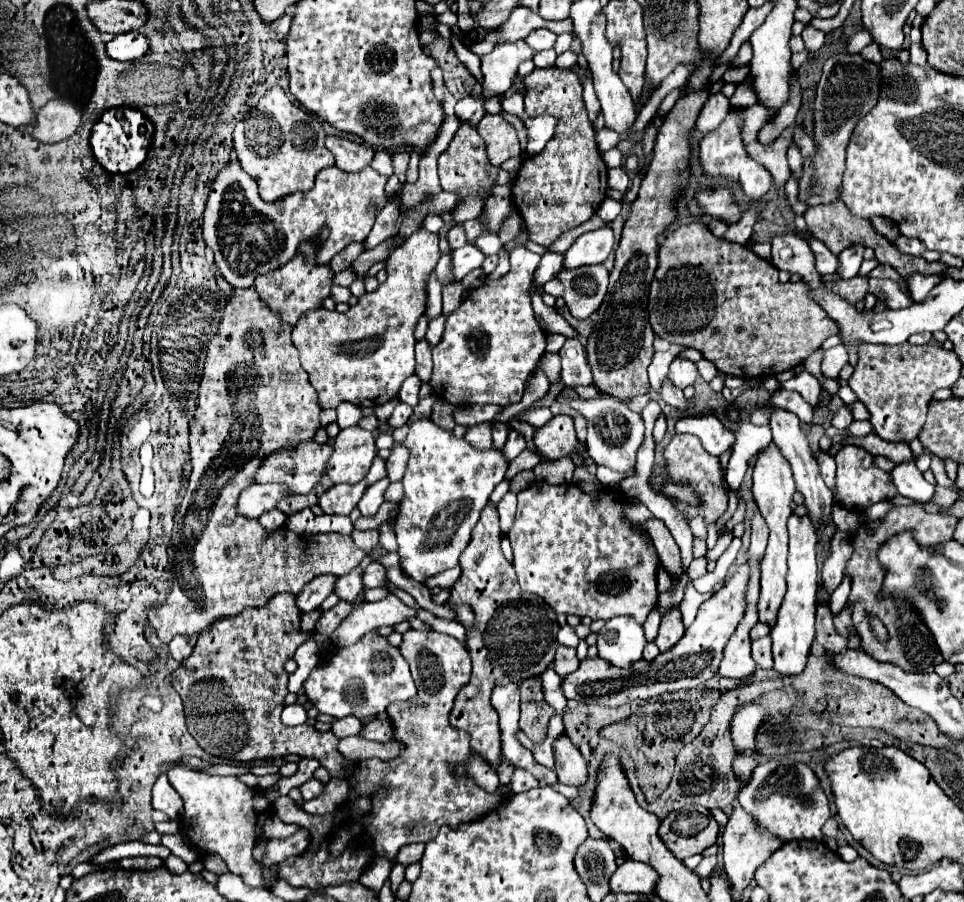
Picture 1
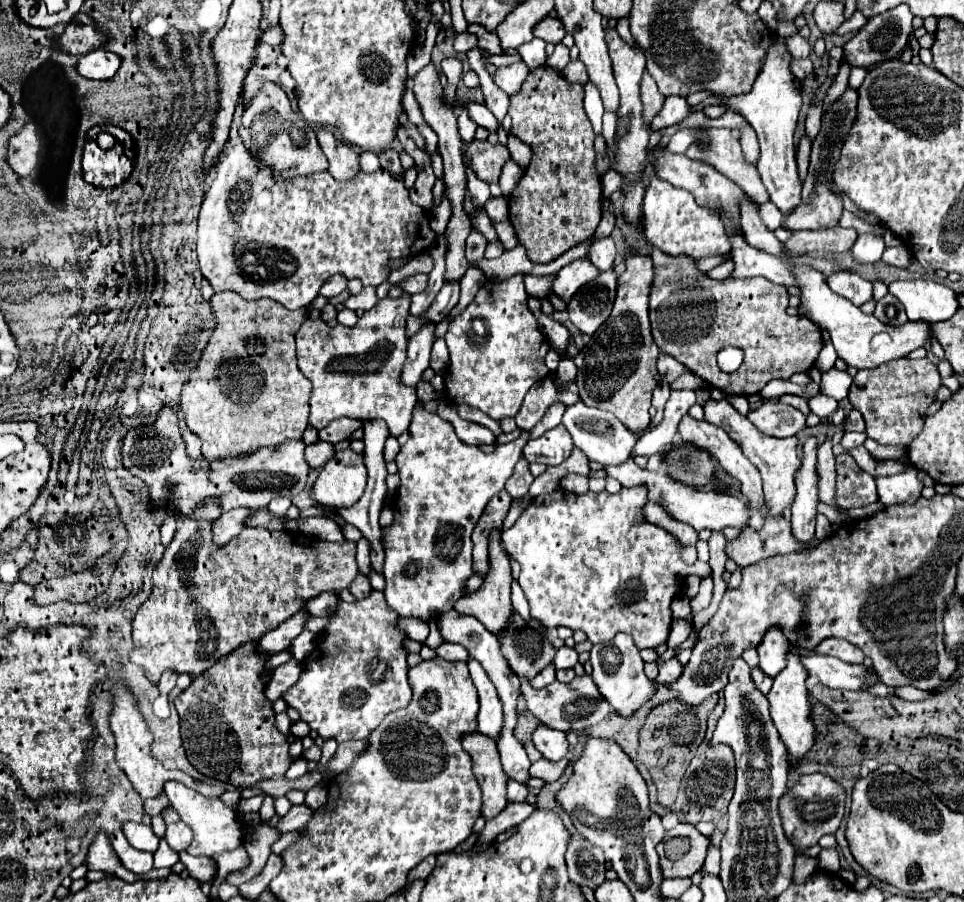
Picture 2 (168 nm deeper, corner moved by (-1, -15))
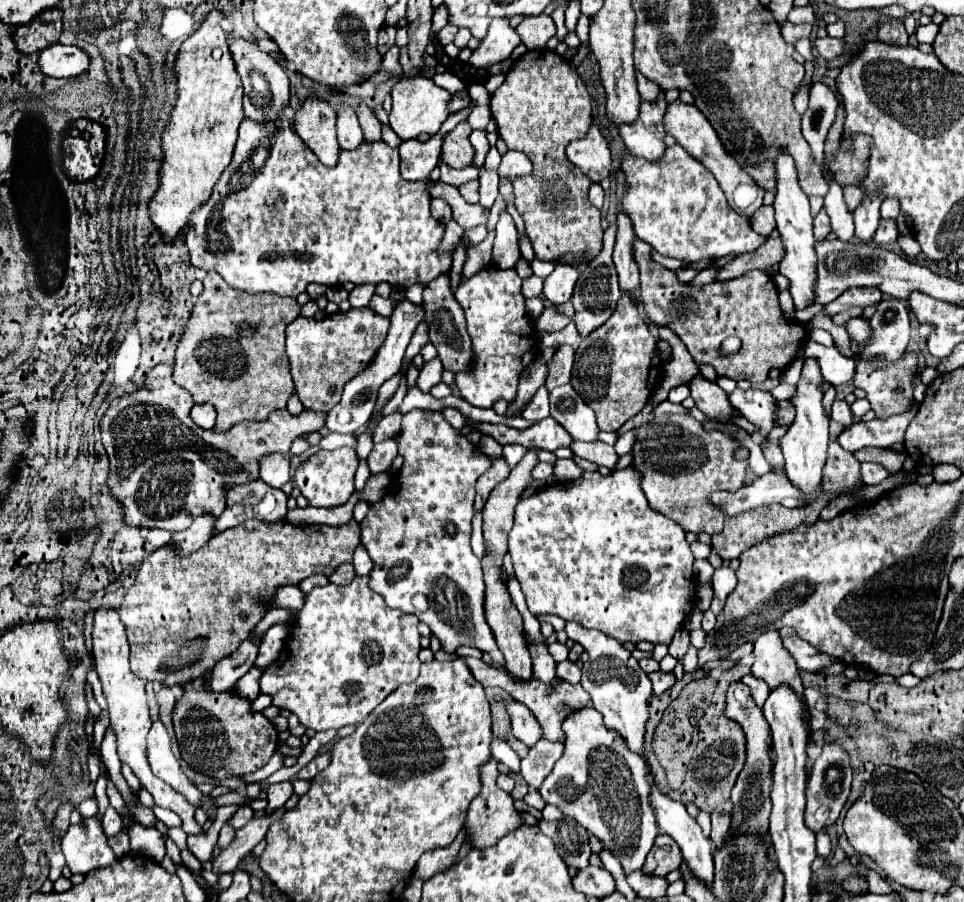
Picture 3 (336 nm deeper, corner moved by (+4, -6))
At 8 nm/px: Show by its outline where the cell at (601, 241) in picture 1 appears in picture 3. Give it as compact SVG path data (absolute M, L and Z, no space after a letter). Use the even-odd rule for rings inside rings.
M559 264L547 278L545 278L545 286L543 286L543 296L559 306L559 304L565 304L571 294L573 294L573 288L575 288L575 282L579 278L579 270L575 266L569 266L569 264Z

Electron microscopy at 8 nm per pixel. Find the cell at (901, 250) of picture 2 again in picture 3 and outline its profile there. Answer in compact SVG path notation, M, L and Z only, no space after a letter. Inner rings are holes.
M881 220L879 228L873 234L873 242L877 246L891 246L897 240L897 222L895 220Z

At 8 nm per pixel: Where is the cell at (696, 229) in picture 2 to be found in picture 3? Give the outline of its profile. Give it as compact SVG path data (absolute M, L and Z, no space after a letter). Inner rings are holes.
M679 144L669 146L663 158L659 158L659 162L647 162L635 156L627 156L621 162L621 170L625 176L625 196L621 200L621 212L629 216L635 236L653 246L653 250L663 256L677 258L683 262L719 260L723 256L755 252L759 246L763 246L763 242L767 242L767 238L753 232L749 218L743 218L727 204L727 198L719 188L715 176Z

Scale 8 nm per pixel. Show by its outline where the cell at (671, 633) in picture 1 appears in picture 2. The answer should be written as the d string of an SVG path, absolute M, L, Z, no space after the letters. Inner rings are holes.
M668 659L668 661L660 663L658 667L660 667L660 675L656 677L656 683L664 683L664 685L672 683L682 673L682 665L680 665L678 659Z

